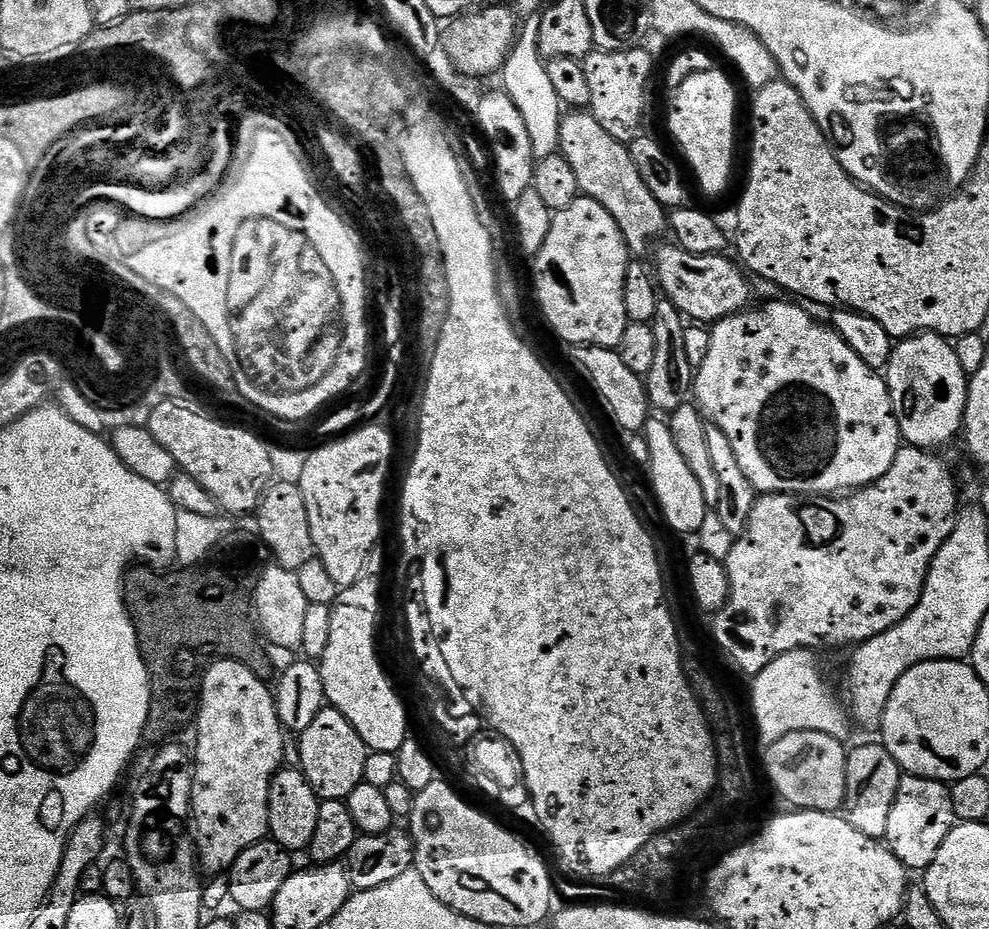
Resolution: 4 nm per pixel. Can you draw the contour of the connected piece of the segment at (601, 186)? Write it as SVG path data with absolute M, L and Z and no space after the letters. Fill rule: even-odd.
M572 110L561 119L558 152L559 155L566 158L566 162L570 162L570 170L574 170L574 178L578 178L581 193L589 196L594 202L598 202L608 211L610 218L614 218L614 222L618 222L629 253L644 252L648 247L651 249L661 239L659 236L669 227L669 213L660 205L658 198L654 198L654 194L650 194L646 182L642 182L642 178L634 166L634 158L630 158L628 153L628 145L610 138L610 134L606 134L606 130L602 130L602 126L598 126L591 111Z

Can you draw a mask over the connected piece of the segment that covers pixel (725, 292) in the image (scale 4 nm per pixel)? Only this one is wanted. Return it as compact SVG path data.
M676 242L669 243L661 243L655 249L654 279L659 291L670 302L674 302L676 309L689 321L711 326L749 307L753 299L749 277L735 259L727 260L728 256L724 254L692 254L680 248Z

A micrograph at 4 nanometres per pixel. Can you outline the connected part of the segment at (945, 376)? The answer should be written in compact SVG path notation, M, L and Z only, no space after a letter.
M922 332L901 339L893 347L892 357L886 369L888 393L892 399L892 413L900 427L900 435L913 448L940 450L957 435L961 435L964 426L964 411L968 401L968 382L970 377L964 373L958 363L955 347L945 337L934 332Z

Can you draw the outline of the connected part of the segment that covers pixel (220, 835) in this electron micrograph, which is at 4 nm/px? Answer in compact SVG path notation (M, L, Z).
M217 660L208 665L200 681L195 728L196 752L194 748L190 828L194 833L199 867L206 872L208 868L207 875L213 877L227 873L247 848L269 835L270 786L285 763L286 729L278 718L273 689L265 681L259 680L249 668L233 660Z

